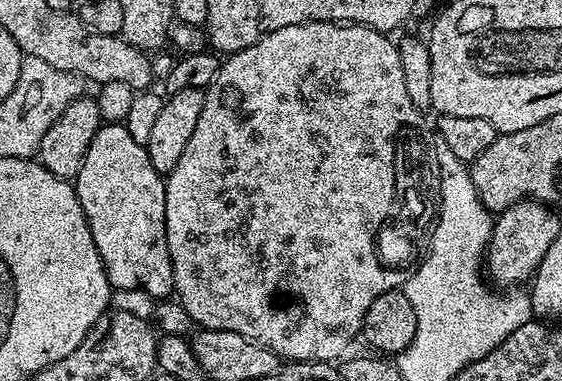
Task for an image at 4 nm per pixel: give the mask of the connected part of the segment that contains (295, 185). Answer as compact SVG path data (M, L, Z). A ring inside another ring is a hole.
M306 21L305 23L297 23L293 27L281 27L277 31L266 33L261 39L257 39L257 43L230 54L220 64L218 75L214 77L205 90L205 107L201 107L201 116L197 118L197 127L193 131L193 136L189 138L189 143L185 146L185 152L181 155L177 167L173 167L173 171L166 174L165 177L165 235L173 263L174 296L183 304L185 311L189 311L191 320L196 326L216 329L217 331L233 331L237 335L245 335L245 339L263 345L269 351L276 353L280 359L286 359L288 362L329 361L335 363L348 352L346 349L350 347L351 340L360 336L365 311L369 311L369 303L373 303L373 299L377 299L377 295L385 295L385 291L399 289L406 282L409 276L408 270L394 269L393 266L386 265L379 258L379 249L387 249L391 245L391 221L408 220L407 237L411 241L421 240L423 232L425 232L425 237L428 230L432 228L437 217L437 197L433 192L437 185L437 166L433 160L433 146L431 147L431 141L427 138L427 125L423 122L424 114L417 107L413 107L413 99L409 99L409 91L405 91L405 74L401 72L401 55L398 44L394 40L391 42L387 37L390 36L386 32L371 29L367 25L349 25L333 21Z

